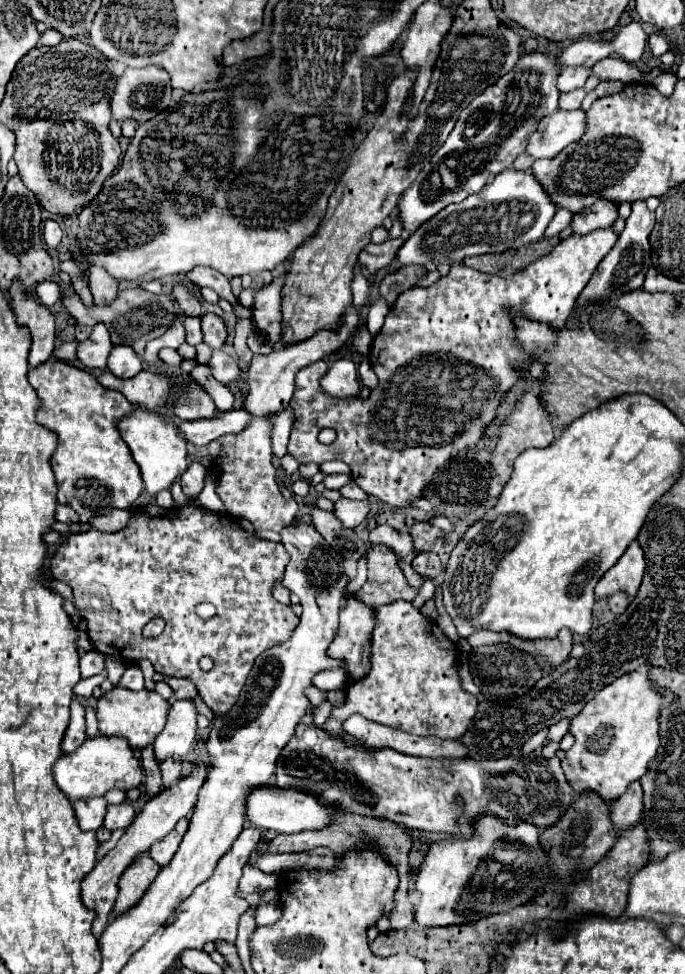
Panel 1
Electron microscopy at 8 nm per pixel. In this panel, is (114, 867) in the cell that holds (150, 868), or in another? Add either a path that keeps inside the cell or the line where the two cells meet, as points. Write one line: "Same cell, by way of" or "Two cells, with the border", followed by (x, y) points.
Two cells, with the border (114, 915), (114, 905), (116, 904), (119, 891), (118, 881), (122, 873), (138, 855), (149, 852)

